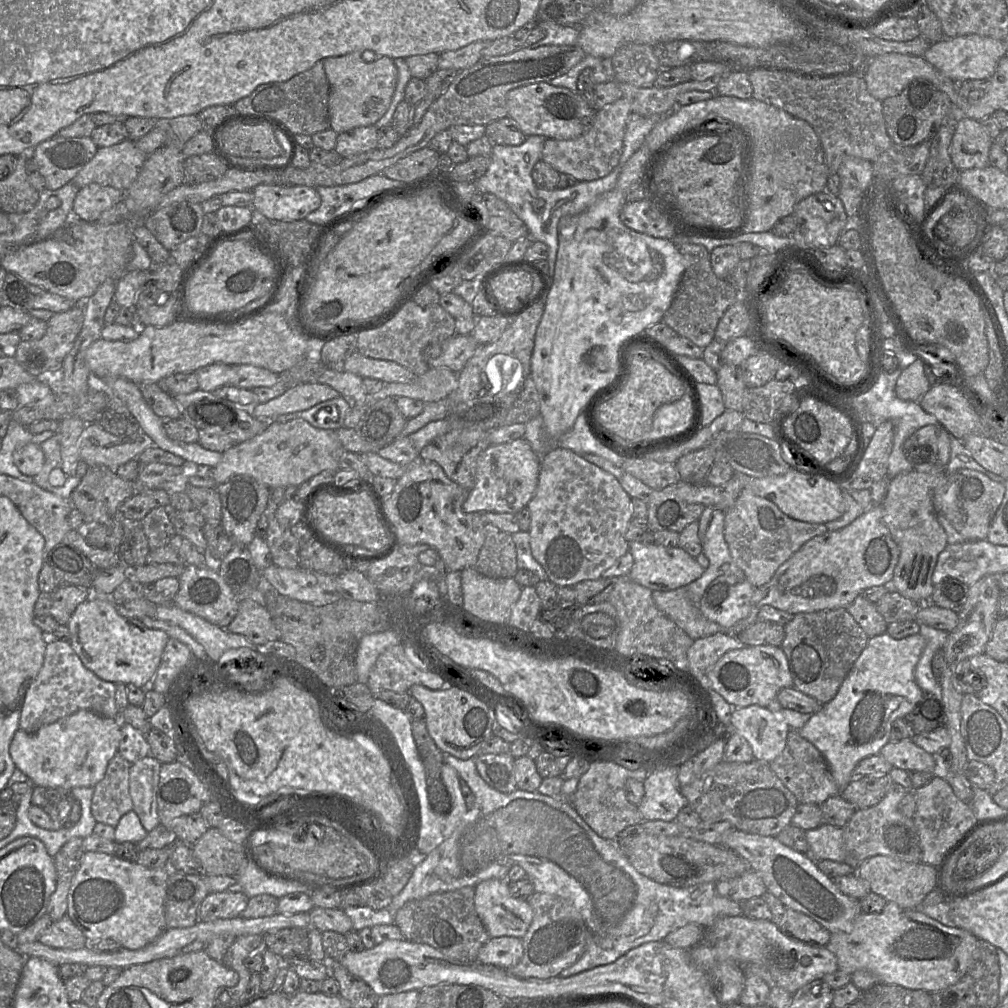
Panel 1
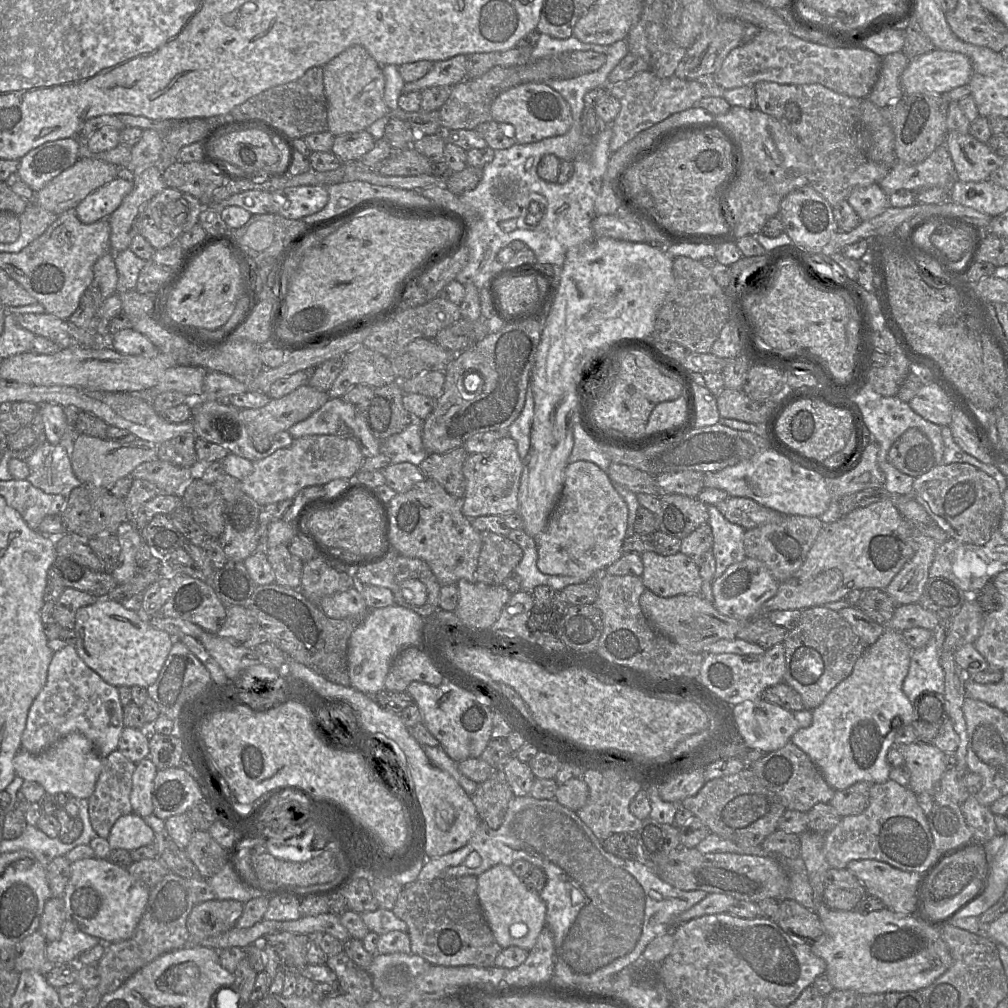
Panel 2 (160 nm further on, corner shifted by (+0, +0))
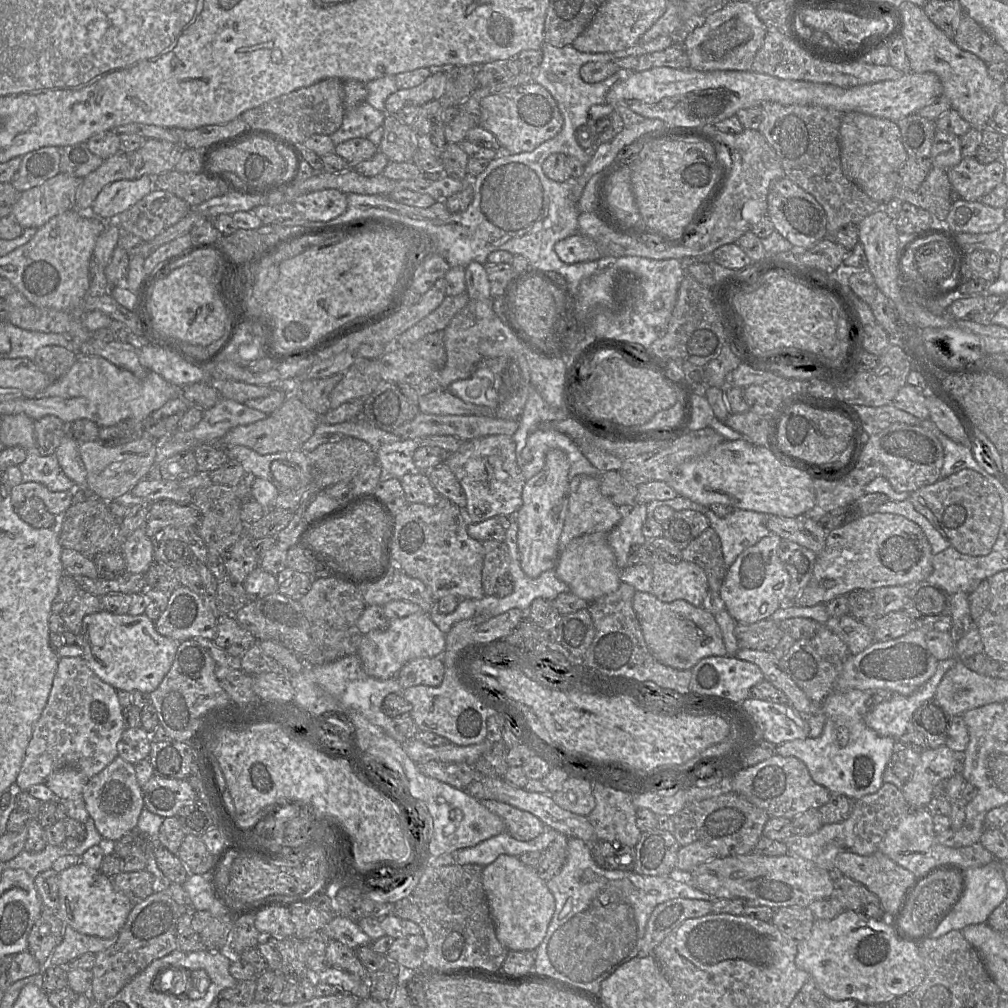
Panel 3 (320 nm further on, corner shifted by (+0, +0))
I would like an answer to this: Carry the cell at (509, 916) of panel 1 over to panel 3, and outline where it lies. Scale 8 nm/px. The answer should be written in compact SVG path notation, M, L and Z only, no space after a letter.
M502 854L482 870L482 884L488 901L496 937L509 951L535 951L543 941L555 911L555 899L536 868L522 863L519 857Z

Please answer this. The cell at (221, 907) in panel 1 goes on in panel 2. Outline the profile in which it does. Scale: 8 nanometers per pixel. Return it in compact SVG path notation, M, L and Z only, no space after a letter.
M215 899L196 904L186 921L186 946L200 946L204 939L232 929L242 915L243 908L244 905L236 900Z

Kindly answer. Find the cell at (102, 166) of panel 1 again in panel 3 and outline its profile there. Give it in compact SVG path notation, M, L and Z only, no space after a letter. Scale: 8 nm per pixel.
M60 172L42 184L22 192L19 200L11 207L11 215L23 229L40 228L53 217L74 209L81 180Z

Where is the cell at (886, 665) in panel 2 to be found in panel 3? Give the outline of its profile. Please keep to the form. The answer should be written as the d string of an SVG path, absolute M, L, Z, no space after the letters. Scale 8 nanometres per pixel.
M857 689L832 691L821 703L825 724L820 736L784 742L776 746L776 753L802 761L813 781L831 794L843 794L856 801L876 793L884 784L883 773L898 747L898 740L877 734L865 724L864 716L892 694L897 693Z

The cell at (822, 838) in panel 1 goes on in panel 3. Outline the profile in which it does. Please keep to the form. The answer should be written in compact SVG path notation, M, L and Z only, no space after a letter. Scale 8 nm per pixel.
M843 910L837 917L816 919L810 934L797 943L795 964L814 979L823 994L835 1001L852 999L861 1004L879 1004L898 996L910 994L925 977L925 969L919 954L919 943L896 936L892 920L866 918L857 911Z

